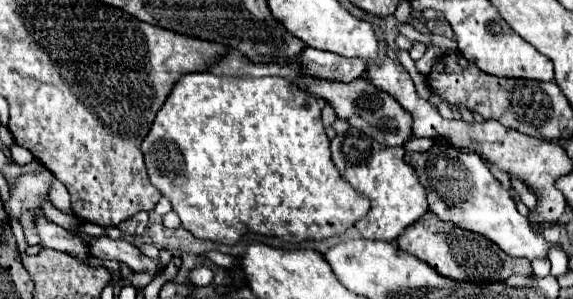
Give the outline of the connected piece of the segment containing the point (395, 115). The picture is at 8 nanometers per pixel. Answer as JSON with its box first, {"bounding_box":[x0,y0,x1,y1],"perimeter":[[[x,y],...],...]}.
{"bounding_box":[293,78,413,146],"perimeter":[[[297,78],[293,82],[299,88],[325,98],[335,108],[337,118],[347,120],[353,128],[365,132],[373,140],[379,140],[381,144],[403,146],[403,142],[411,140],[411,136],[413,136],[411,114],[407,110],[403,110],[403,106],[395,98],[391,98],[387,92],[379,90],[377,86],[373,86],[367,80],[353,80],[347,84],[341,84],[341,82],[319,82],[319,80],[311,80],[311,78]]]}

